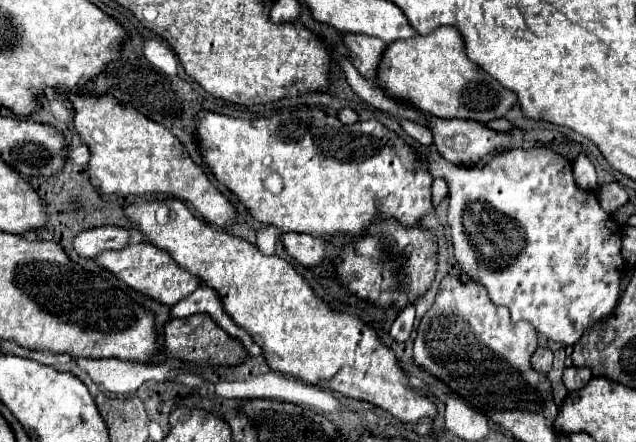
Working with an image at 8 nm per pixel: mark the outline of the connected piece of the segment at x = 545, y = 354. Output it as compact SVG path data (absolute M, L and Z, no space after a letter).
M538 348L532 354L532 368L538 370L540 374L546 374L552 368L552 350L550 348Z

